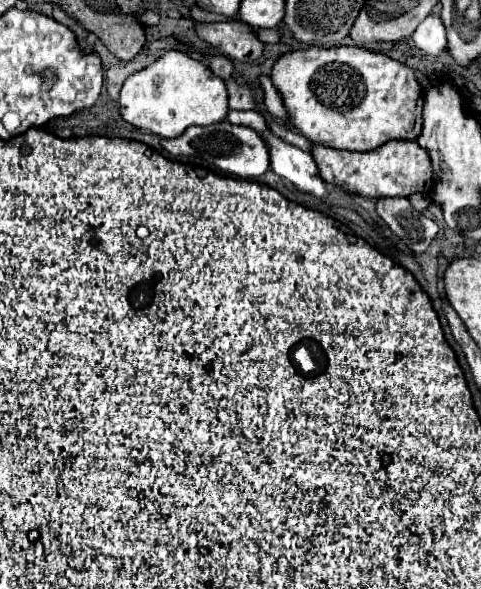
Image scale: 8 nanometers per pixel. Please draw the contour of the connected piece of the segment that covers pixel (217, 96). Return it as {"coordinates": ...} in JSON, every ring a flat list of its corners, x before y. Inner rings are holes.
{"coordinates":[[167,51,143,71,125,79,119,93,121,117,133,127,147,129,159,137,173,139,191,125,213,125,229,113,225,81,211,73,207,65,179,51]]}

